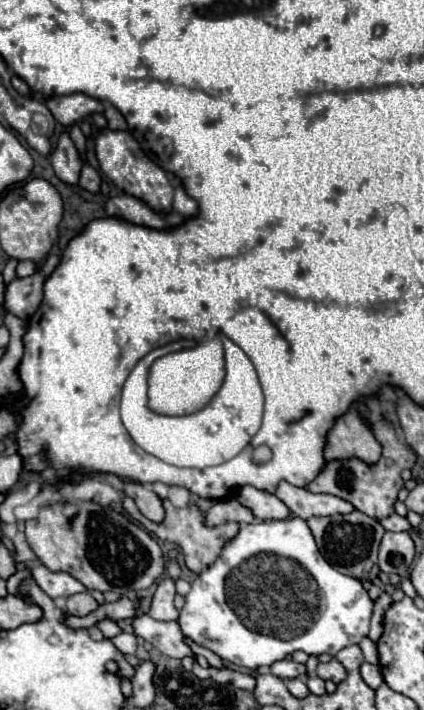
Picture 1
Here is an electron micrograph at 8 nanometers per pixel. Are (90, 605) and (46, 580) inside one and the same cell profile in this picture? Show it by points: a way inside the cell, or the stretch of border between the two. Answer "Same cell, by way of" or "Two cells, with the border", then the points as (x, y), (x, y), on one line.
Two cells, with the border (63, 600), (65, 598), (71, 597), (72, 595), (75, 595), (76, 593), (83, 593), (86, 590)

